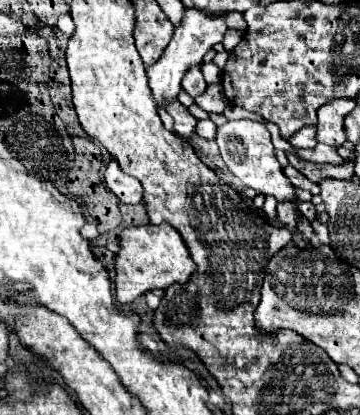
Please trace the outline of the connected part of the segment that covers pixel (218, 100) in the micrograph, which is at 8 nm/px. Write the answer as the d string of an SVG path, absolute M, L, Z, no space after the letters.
M221 84L209 85L201 98L195 98L195 104L201 106L205 112L217 112L221 114L227 106L227 98L223 94Z

